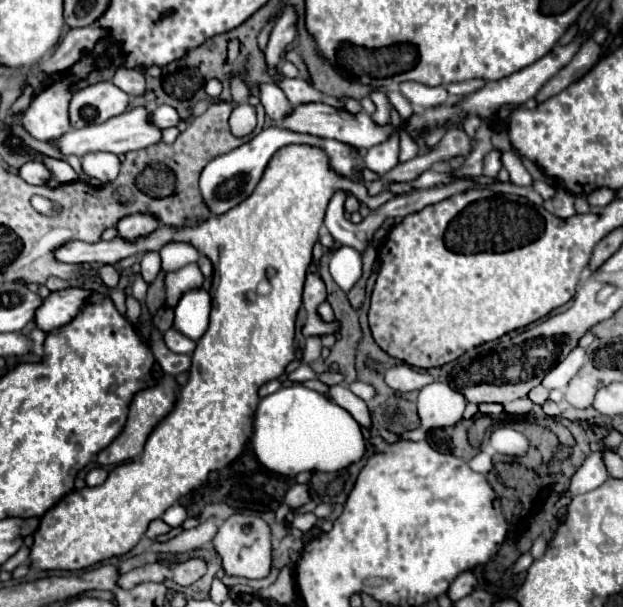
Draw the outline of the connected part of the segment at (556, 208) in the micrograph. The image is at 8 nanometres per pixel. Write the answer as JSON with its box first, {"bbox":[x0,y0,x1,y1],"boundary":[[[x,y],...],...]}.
{"bbox":[543,187,575,219],"boundary":[[[559,187],[559,189],[557,189],[557,193],[555,193],[551,199],[543,201],[543,207],[545,207],[549,213],[553,213],[553,215],[557,215],[557,217],[561,217],[561,219],[569,219],[571,215],[575,215],[573,199],[575,199],[575,197],[573,197],[567,189]]]}

